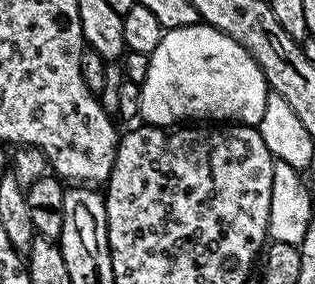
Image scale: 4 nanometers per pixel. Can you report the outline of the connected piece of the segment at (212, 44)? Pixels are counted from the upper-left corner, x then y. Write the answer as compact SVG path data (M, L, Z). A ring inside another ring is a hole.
M203 23L167 30L162 43L150 54L146 79L139 86L139 120L165 127L207 121L256 127L266 111L270 92L250 51L221 29Z

